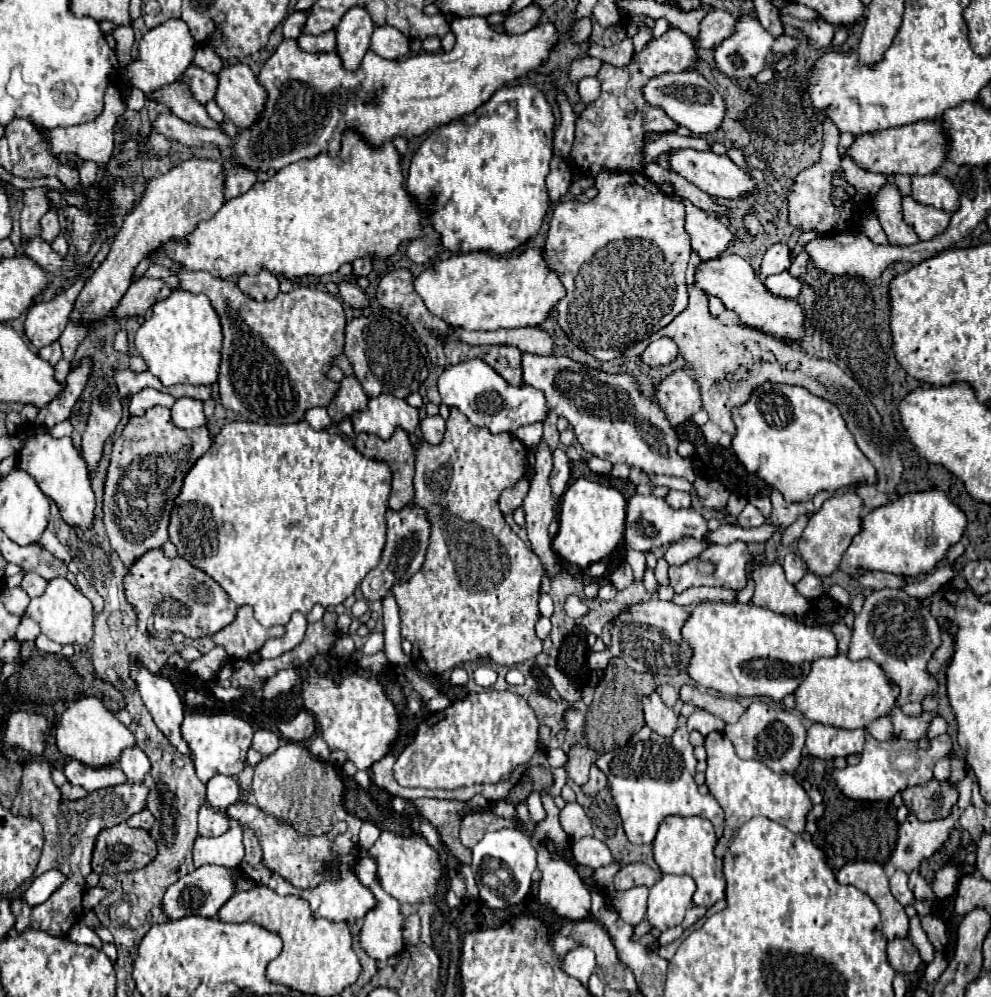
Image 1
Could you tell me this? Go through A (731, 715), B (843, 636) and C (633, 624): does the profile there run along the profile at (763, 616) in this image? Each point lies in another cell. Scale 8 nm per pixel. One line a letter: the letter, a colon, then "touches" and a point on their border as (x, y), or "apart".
A: touches (718, 693)
B: touches (835, 638)
C: touches (684, 640)

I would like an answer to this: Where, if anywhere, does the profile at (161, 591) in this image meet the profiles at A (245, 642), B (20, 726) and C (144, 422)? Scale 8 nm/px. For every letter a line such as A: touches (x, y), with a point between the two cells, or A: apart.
A: touches (227, 625)
B: apart
C: touches (143, 555)

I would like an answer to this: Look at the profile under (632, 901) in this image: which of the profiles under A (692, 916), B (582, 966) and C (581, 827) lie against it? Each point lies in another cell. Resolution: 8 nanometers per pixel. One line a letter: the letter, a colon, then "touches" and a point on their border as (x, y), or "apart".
A: apart
B: apart
C: apart

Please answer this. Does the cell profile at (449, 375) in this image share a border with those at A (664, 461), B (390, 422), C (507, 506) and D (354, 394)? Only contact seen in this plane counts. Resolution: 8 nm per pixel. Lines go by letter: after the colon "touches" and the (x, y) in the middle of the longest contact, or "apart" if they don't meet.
A: touches (541, 392)
B: apart
C: apart
D: apart

